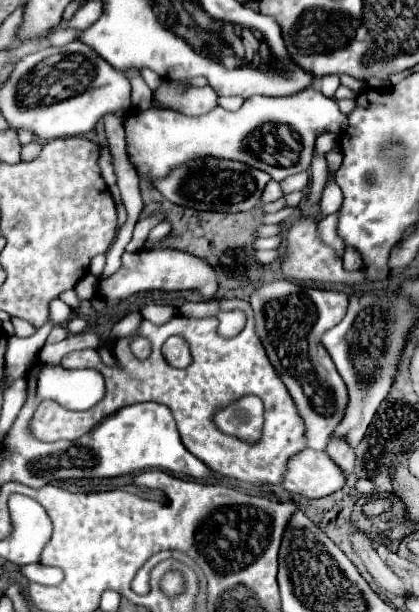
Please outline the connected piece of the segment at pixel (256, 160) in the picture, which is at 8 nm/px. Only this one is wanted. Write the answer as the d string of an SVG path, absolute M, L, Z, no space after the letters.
M315 87L285 97L255 95L245 99L235 113L215 107L211 113L189 117L171 109L147 109L143 113L131 111L125 121L129 159L137 173L149 181L165 177L181 163L209 155L243 161L269 173L275 181L283 181L287 175L309 169L313 143L321 133L343 133L345 129L347 115L339 111L335 99L325 97Z

